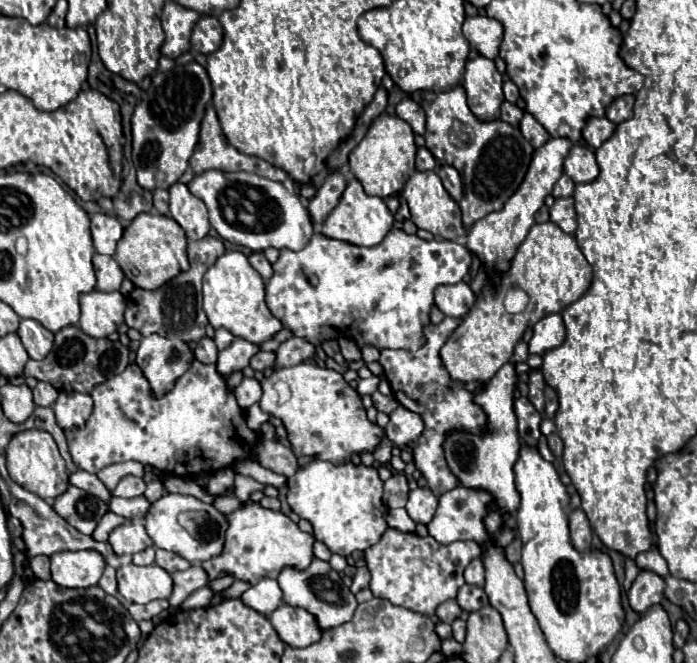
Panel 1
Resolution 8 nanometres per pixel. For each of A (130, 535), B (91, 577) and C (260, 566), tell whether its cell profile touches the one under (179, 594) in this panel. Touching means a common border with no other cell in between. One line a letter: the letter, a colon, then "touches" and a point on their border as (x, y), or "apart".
A: apart
B: apart
C: touches (205, 570)

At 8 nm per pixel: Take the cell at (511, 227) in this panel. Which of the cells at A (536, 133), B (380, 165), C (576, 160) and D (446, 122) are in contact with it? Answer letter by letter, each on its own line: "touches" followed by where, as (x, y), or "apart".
A: touches (542, 145)
B: apart
C: touches (565, 156)
D: touches (510, 197)

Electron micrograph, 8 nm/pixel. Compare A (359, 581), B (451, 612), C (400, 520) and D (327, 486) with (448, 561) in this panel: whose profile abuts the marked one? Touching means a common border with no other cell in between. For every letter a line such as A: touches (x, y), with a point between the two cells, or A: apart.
A: touches (370, 575)
B: touches (440, 604)
C: touches (400, 530)
D: touches (376, 542)

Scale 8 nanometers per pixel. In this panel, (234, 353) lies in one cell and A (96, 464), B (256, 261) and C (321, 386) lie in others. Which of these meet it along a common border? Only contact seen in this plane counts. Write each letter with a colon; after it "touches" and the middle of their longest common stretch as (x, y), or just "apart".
A: touches (219, 373)
B: apart
C: apart

